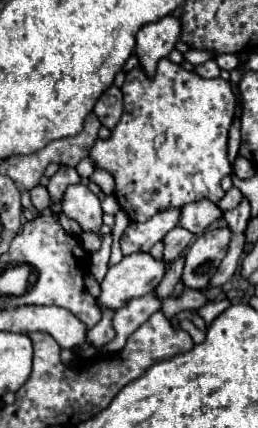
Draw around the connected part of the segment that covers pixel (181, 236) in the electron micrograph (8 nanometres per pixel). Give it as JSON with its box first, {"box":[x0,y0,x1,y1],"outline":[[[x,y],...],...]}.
{"box":[163,227,193,263],"outline":[[[181,227],[171,229],[171,231],[165,235],[165,239],[163,239],[163,245],[165,245],[165,249],[163,249],[163,259],[165,259],[167,263],[171,263],[173,259],[177,259],[177,257],[185,251],[185,247],[189,245],[191,239],[193,239],[193,235],[191,235],[187,229],[181,229]]]}

